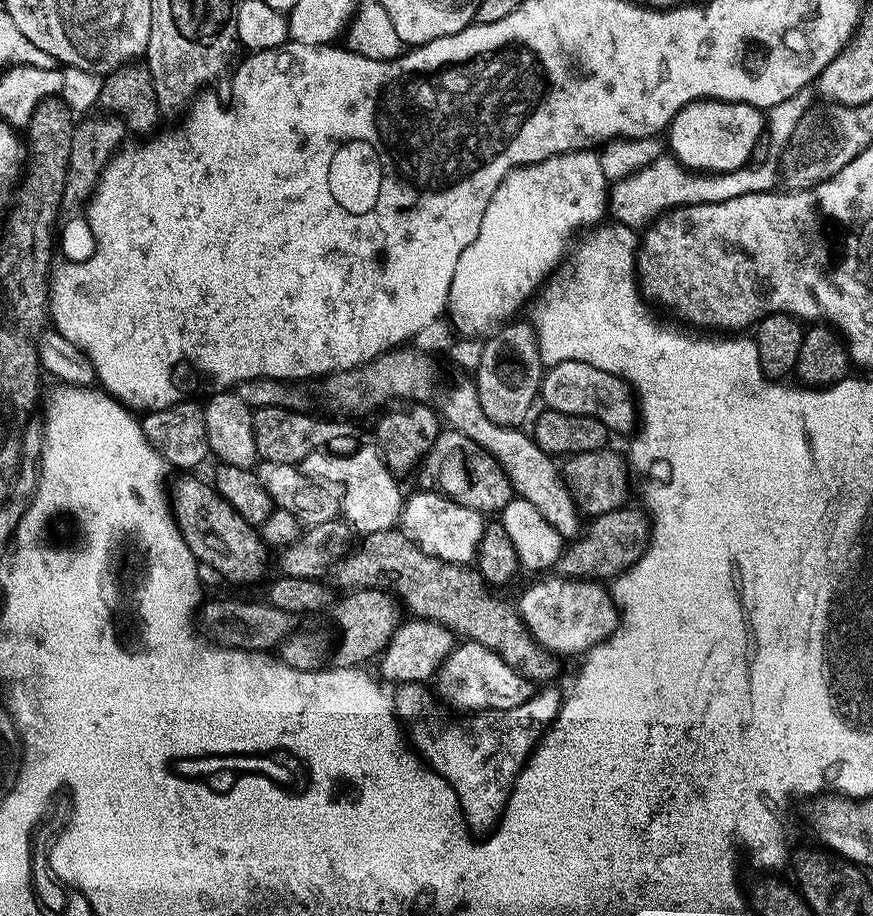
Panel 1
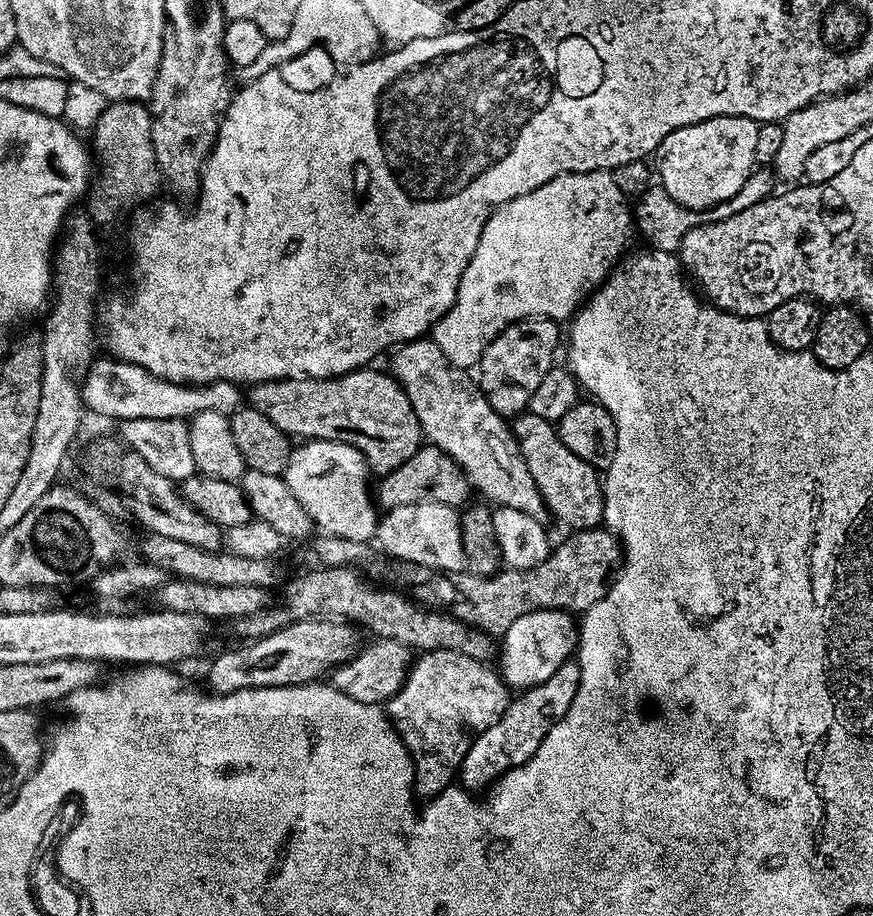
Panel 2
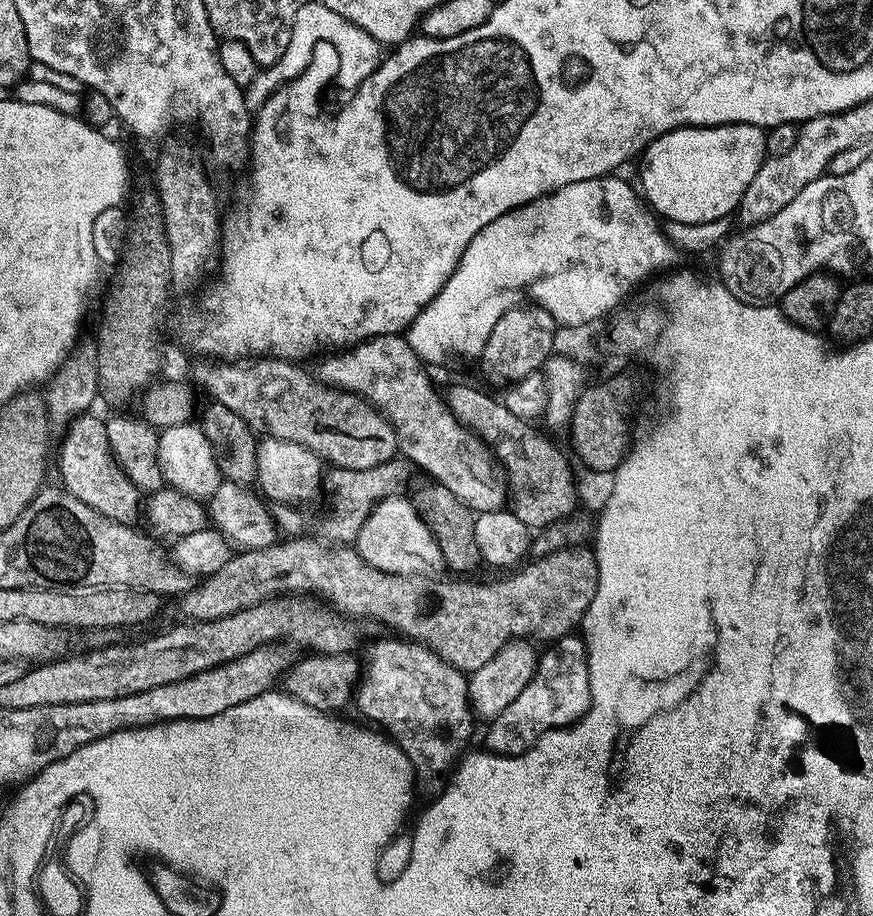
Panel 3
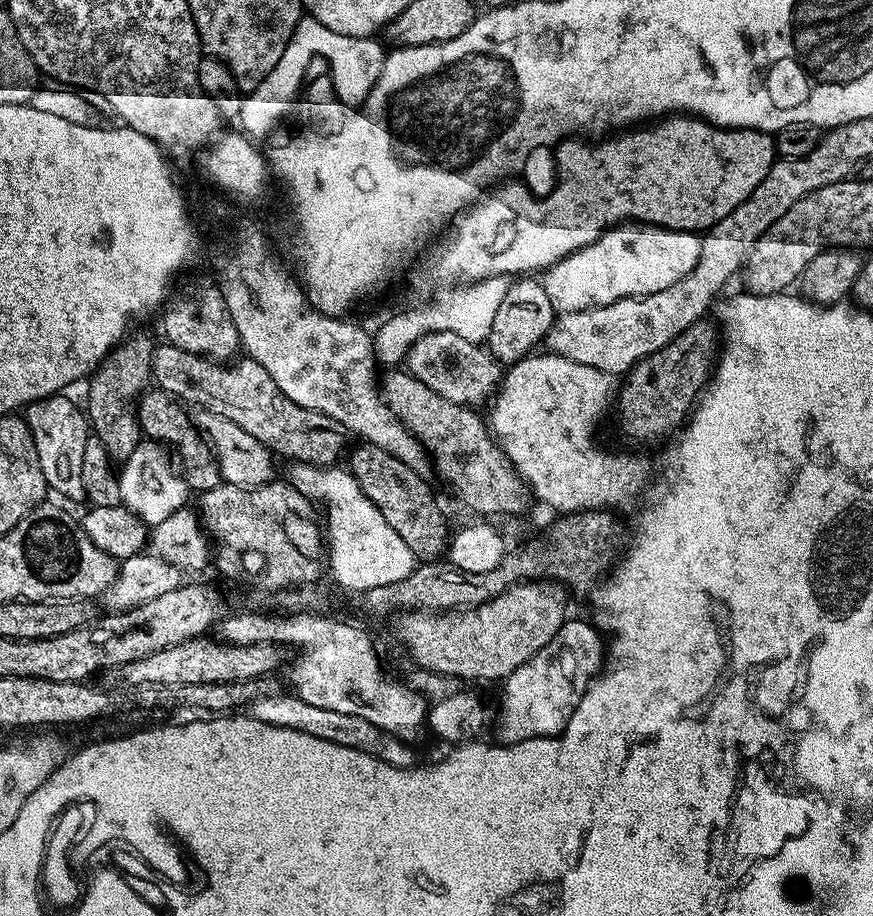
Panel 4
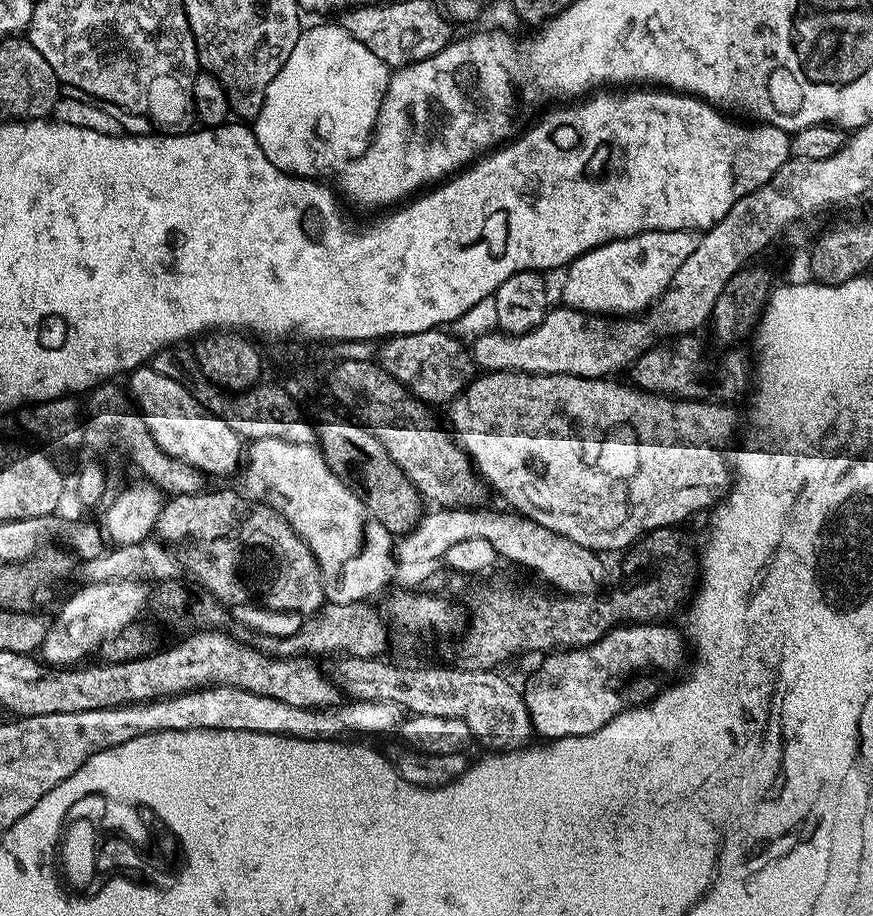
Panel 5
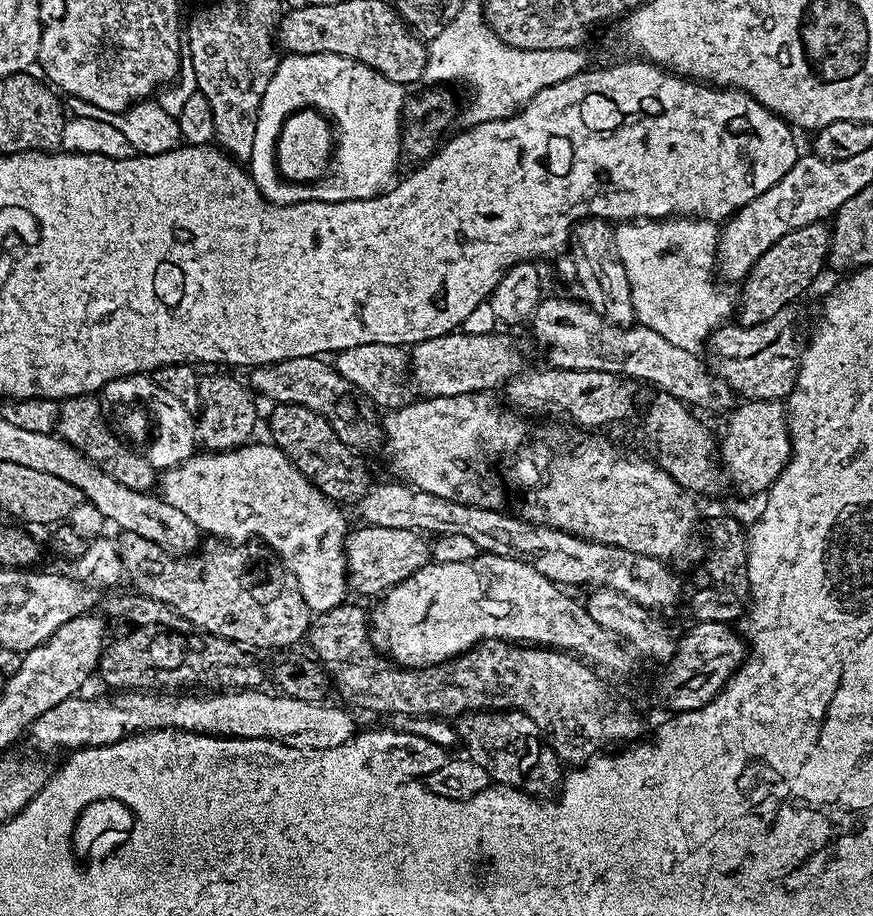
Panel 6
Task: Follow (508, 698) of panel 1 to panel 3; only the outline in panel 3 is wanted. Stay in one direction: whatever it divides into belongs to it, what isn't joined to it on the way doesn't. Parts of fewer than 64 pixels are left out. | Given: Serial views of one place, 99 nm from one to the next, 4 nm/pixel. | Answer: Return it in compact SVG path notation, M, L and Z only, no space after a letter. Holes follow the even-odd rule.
M398 638L400 640L376 640L372 644L372 649L368 652L368 664L363 665L362 675L359 677L358 683L355 685L354 704L360 707L360 712L364 716L369 716L373 720L371 723L377 729L383 730L391 739L395 740L397 746L402 750L402 754L406 754L406 758L412 763L412 771L417 777L420 776L424 780L436 780L440 775L451 773L454 765L464 755L469 747L468 739L472 736L472 720L473 713L470 711L468 698L468 679L469 677L457 670L454 666L447 664L436 652L425 644L419 643L411 638Z

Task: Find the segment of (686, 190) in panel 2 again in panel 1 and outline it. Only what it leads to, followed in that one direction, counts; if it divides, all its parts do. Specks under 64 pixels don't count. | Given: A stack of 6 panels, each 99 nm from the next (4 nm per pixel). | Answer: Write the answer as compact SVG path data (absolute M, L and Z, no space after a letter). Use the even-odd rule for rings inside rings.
M696 100L687 104L666 129L671 155L696 174L736 172L752 159L752 151L765 135L761 109L749 104L727 104L725 100Z

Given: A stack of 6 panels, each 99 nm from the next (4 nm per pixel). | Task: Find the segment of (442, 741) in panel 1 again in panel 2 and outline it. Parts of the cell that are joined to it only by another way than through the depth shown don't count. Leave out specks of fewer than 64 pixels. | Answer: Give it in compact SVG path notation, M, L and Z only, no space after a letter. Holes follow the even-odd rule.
M569 662L550 674L546 682L521 691L517 695L520 697L517 700L515 697L509 703L506 714L500 717L500 721L472 740L468 759L460 764L459 783L469 790L484 790L511 768L525 764L536 753L550 729L566 714L566 710L570 710L570 702L574 702L574 694L578 694L579 685L580 665Z

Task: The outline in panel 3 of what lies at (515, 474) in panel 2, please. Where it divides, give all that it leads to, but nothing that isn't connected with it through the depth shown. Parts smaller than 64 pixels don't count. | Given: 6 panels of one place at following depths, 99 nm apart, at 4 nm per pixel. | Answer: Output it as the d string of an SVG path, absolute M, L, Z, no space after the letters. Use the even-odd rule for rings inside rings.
M403 335L376 336L373 340L363 340L361 344L353 344L347 350L336 350L325 356L328 357L314 368L320 383L346 392L354 392L358 396L363 396L369 404L379 408L391 420L396 430L402 456L412 461L417 469L425 468L435 483L446 486L450 494L457 496L466 507L477 514L498 511L505 507L506 484L494 463L493 453L480 436L457 420L441 389L438 390L432 385L425 361L421 360L420 355L408 345Z

